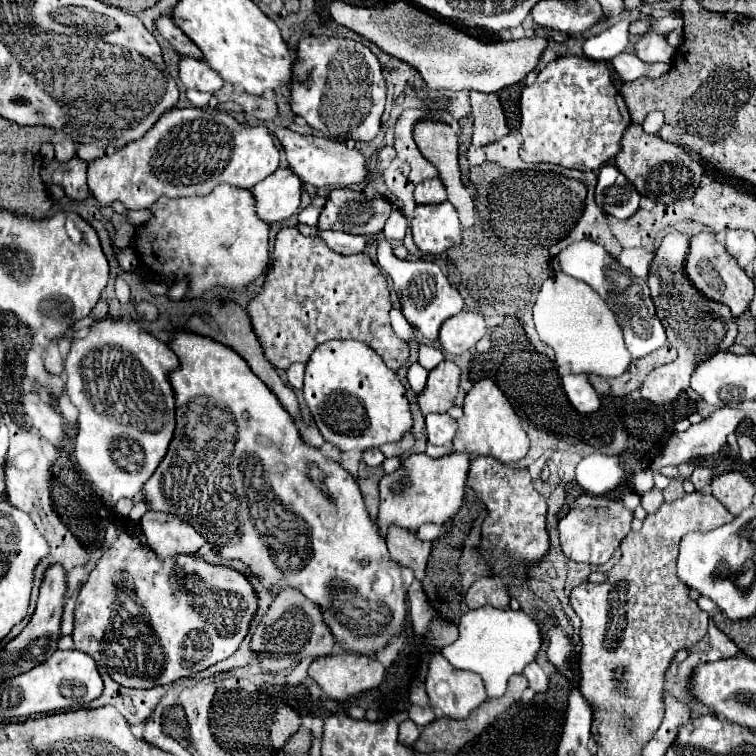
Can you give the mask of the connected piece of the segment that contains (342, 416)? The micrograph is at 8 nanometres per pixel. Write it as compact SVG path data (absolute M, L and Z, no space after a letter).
M330 340L326 344L320 344L306 364L306 378L302 390L324 440L334 444L340 452L364 452L366 448L378 448L386 442L398 442L414 424L406 388L400 382L398 374L386 368L384 360L360 340Z

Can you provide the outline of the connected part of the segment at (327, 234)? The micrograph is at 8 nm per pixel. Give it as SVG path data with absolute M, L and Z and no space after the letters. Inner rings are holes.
M318 230L318 236L328 244L330 250L334 250L338 254L360 254L366 248L364 236L342 234L342 232L334 232L334 230Z

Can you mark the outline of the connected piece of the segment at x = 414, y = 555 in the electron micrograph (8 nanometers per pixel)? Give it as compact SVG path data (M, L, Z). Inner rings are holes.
M390 526L386 542L392 560L404 568L410 568L418 580L424 580L430 542L422 542L414 532L398 526Z

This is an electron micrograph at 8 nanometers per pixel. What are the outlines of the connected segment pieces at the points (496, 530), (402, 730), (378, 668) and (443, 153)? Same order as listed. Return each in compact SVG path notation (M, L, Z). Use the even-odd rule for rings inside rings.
M492 456L472 458L466 484L484 502L488 512L486 520L482 522L482 544L478 546L478 550L482 553L490 552L492 561L495 561L492 562L494 576L476 580L466 592L466 602L472 610L488 604L500 610L508 610L508 586L522 586L528 580L528 568L542 562L546 558L546 552L550 550L546 530L546 498L534 490L528 470L508 468Z
M410 719L404 721L399 726L398 740L407 747L412 747L419 738L421 729Z
M342 652L336 656L316 658L310 664L308 674L328 698L346 700L376 688L380 676L384 676L384 666L374 658Z
M418 122L416 128L414 128L414 140L416 140L422 156L426 160L430 160L436 166L436 170L440 172L440 180L446 186L446 192L448 192L448 202L458 210L462 226L472 228L474 222L476 222L476 206L474 206L472 196L468 194L468 190L462 186L462 180L460 180L458 138L456 138L454 130L448 124L442 124L442 122Z

